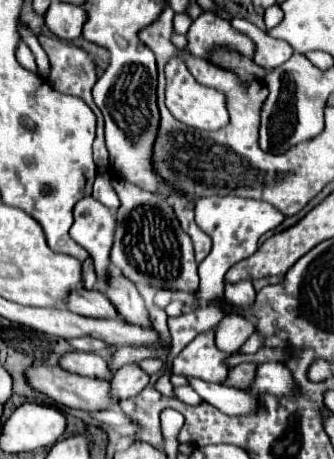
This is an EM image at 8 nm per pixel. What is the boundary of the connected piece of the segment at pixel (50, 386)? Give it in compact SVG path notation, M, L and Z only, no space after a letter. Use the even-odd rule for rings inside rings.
M48 366L28 368L26 378L34 390L48 394L56 404L62 404L66 408L100 412L118 404L118 400L110 400L108 380L84 378L62 368Z

